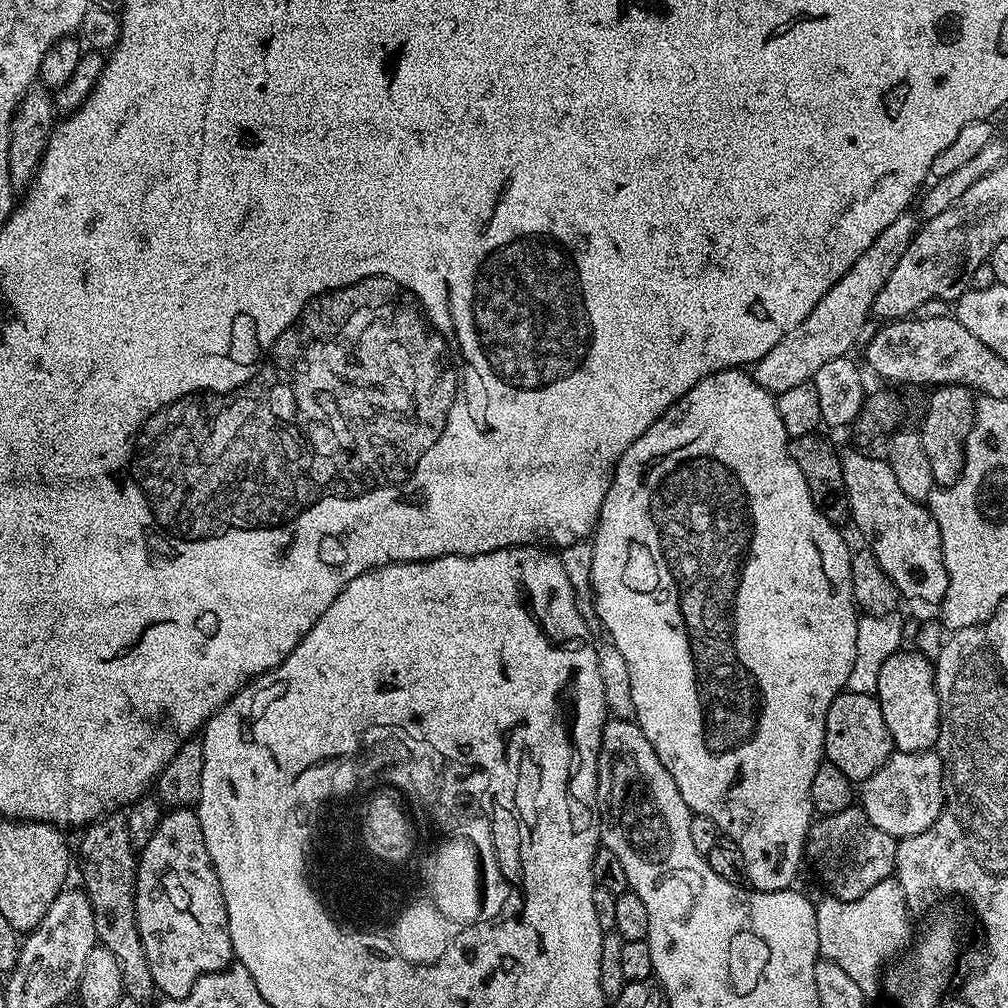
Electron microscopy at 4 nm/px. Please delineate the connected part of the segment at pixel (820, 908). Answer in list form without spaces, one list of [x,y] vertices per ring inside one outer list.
[[[889,878],[878,882],[878,886],[866,890],[862,898],[839,900],[836,896],[825,895],[823,899],[816,904],[820,956],[838,962],[838,966],[858,982],[865,996],[875,997],[875,992],[879,993],[882,988],[882,973],[886,968],[884,959],[894,955],[912,932],[908,925],[908,903],[900,881]]]

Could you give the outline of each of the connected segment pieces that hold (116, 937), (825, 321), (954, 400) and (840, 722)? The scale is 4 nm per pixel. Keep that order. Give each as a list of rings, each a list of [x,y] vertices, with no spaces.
[[[109,814],[93,820],[83,829],[84,837],[80,840],[80,876],[84,879],[82,891],[90,898],[90,906],[94,910],[94,930],[97,941],[103,947],[109,948],[118,958],[122,966],[122,982],[124,994],[137,1000],[141,1006],[147,1005],[152,995],[157,995],[158,989],[154,982],[154,974],[150,974],[150,962],[146,962],[146,950],[142,946],[142,938],[138,930],[136,917],[136,866],[138,863],[137,849],[132,847],[130,836],[126,830],[124,816]]]
[[[907,211],[894,218],[894,222],[890,222],[890,226],[886,226],[886,230],[882,230],[874,242],[870,242],[870,250],[866,250],[862,258],[858,258],[858,262],[854,262],[854,266],[850,266],[843,278],[824,295],[822,302],[810,310],[808,317],[794,326],[794,330],[783,336],[770,354],[754,365],[750,374],[758,386],[773,394],[791,390],[793,386],[802,386],[815,381],[818,370],[822,370],[830,358],[846,356],[853,351],[851,348],[855,346],[864,323],[870,320],[872,303],[878,290],[884,288],[886,278],[890,278],[890,270],[898,266],[898,258],[906,254],[917,234],[917,217],[912,215],[911,211]]]
[[[943,384],[932,394],[924,408],[924,421],[918,425],[918,431],[922,446],[926,446],[933,485],[947,486],[953,484],[964,472],[964,451],[976,417],[977,397],[973,389],[960,384]]]
[[[843,691],[830,702],[830,710],[824,723],[824,755],[827,763],[838,766],[846,778],[853,782],[868,780],[892,756],[894,745],[890,730],[886,730],[886,718],[882,718],[882,706],[875,695]]]

